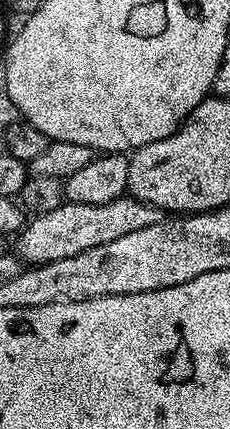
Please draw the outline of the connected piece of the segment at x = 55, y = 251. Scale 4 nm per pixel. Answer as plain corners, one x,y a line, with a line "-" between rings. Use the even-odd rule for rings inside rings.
128,195
115,199
111,203
98,205
63,204
55,207
55,211
38,213
33,222
26,224
16,234
16,256
30,266
46,265
59,259
67,259
79,255
79,251
91,251
91,247
99,247
111,243
111,239
120,239
131,231
143,231
143,227
151,227
151,223
159,223
163,219
162,210
142,201
136,201

